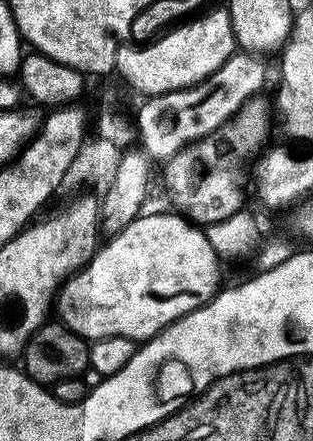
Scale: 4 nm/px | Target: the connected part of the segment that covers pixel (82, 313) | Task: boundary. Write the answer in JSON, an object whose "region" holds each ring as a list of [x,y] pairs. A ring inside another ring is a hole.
{"region":[[[142,213],[137,218],[131,221],[131,225],[127,225],[117,235],[112,236],[108,240],[109,243],[100,248],[97,254],[81,268],[75,275],[70,275],[65,280],[56,300],[55,311],[59,314],[60,322],[69,327],[77,335],[80,335],[82,339],[86,341],[92,341],[95,339],[102,339],[103,337],[127,337],[134,341],[148,341],[153,336],[158,335],[165,327],[170,327],[176,319],[182,319],[184,315],[190,315],[195,309],[205,306],[214,295],[217,294],[221,283],[221,266],[223,266],[222,260],[218,258],[215,249],[212,248],[211,243],[208,241],[206,232],[202,230],[200,226],[194,225],[188,218],[177,215],[148,215],[148,213]]]}

